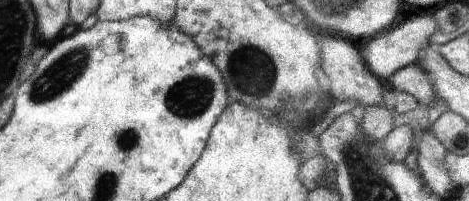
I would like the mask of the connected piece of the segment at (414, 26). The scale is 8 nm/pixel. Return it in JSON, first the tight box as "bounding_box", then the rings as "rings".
{"bounding_box":[364,16,439,84],"rings":[[[418,16],[414,20],[408,20],[406,24],[393,28],[392,32],[385,33],[384,36],[374,38],[364,52],[364,62],[370,64],[368,68],[372,68],[372,72],[380,78],[380,81],[385,84],[387,78],[392,76],[397,70],[400,70],[406,64],[416,63],[421,60],[425,49],[430,46],[434,48],[433,43],[430,43],[430,36],[439,30],[437,22],[433,16]]]}

